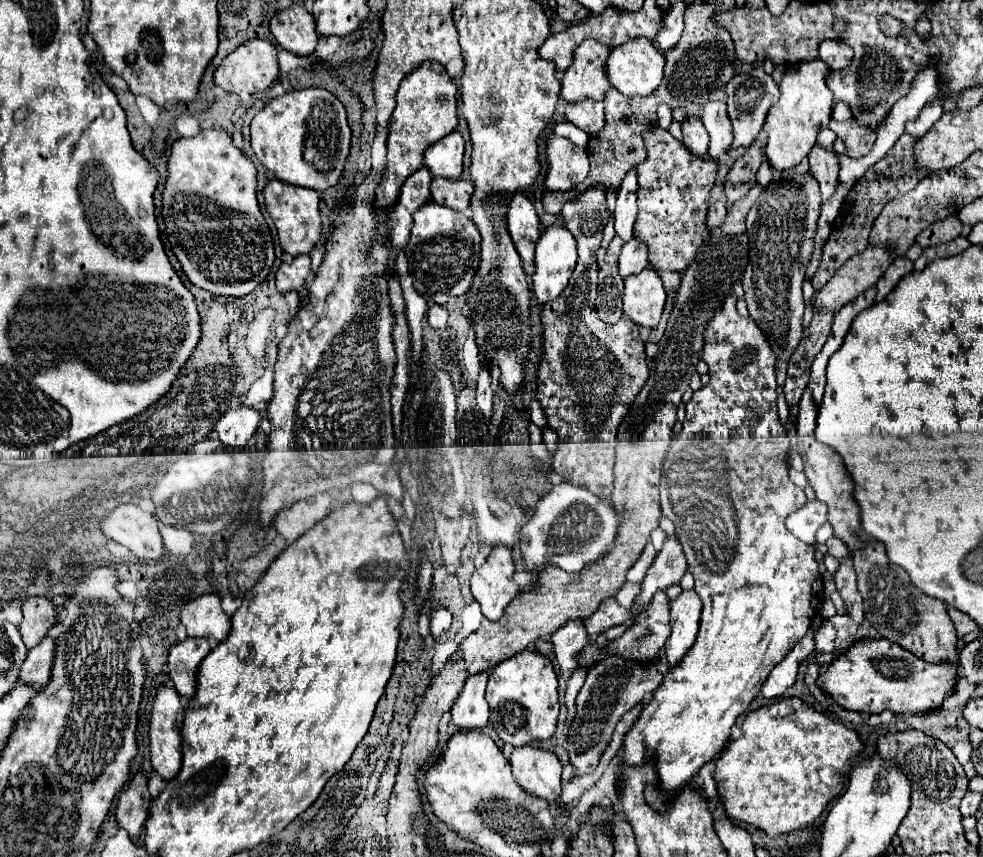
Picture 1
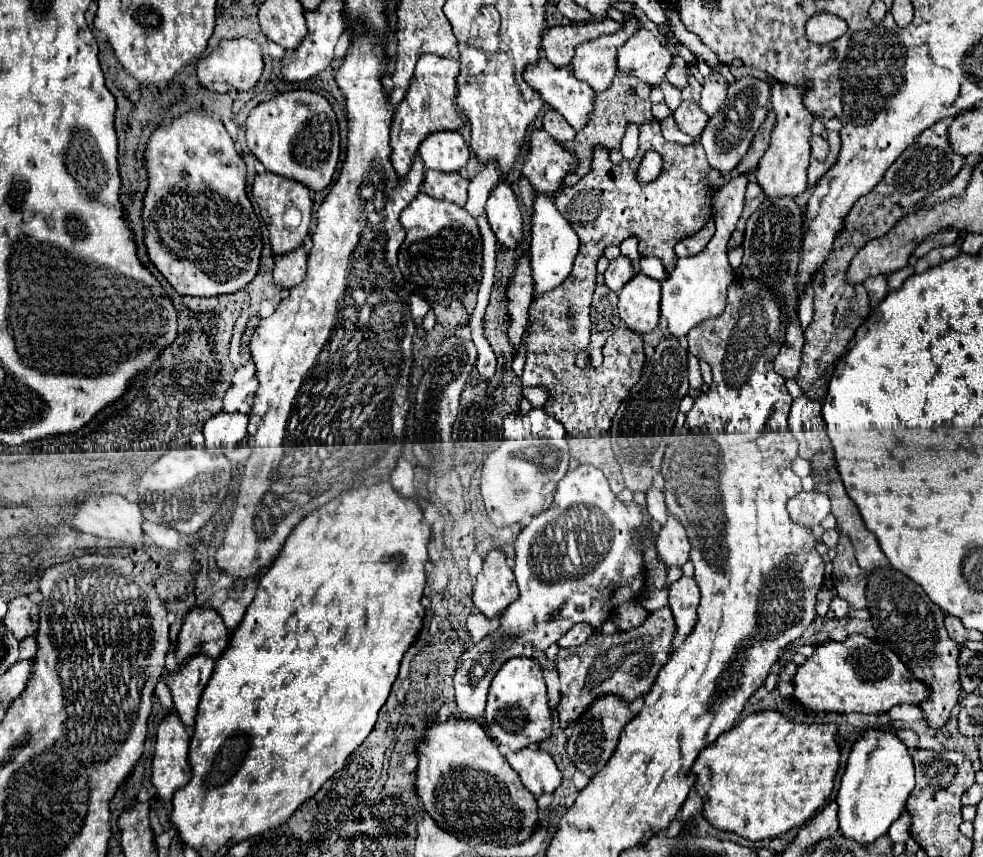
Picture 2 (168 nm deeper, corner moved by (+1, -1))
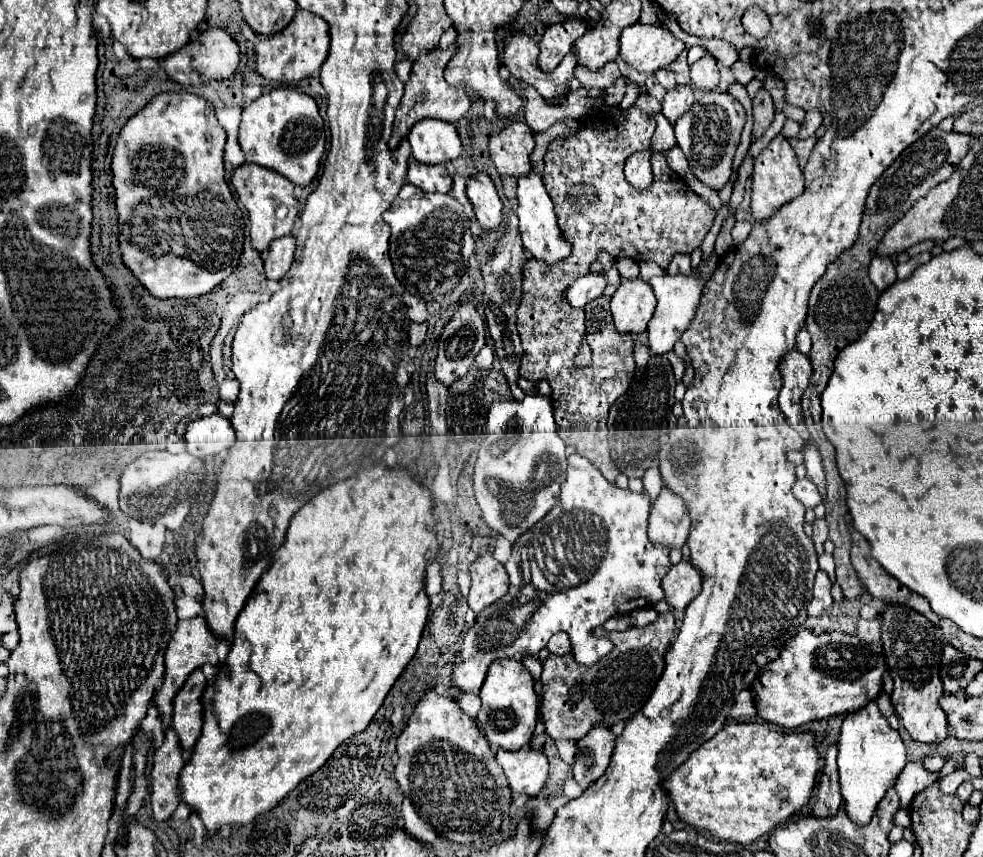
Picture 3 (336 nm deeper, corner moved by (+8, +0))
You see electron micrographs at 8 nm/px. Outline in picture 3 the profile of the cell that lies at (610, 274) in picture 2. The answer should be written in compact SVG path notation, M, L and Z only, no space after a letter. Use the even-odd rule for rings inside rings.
M589 272L587 276L581 276L575 280L575 284L571 284L571 288L567 290L567 300L571 306L583 308L587 302L599 298L603 294L605 286L607 286L605 272L599 272L599 274Z

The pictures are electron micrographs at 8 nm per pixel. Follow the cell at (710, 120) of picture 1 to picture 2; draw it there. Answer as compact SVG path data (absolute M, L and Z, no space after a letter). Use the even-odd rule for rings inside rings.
M712 73L712 77L708 77L704 81L700 105L708 115L716 113L720 109L720 105L726 99L726 89L728 89L728 81L720 73Z

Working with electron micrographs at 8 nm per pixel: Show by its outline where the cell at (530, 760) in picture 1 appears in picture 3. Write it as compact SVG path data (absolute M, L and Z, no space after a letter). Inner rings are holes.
M523 748L517 752L499 750L497 762L505 770L513 794L535 796L547 782L549 762L547 756L539 750L533 748Z

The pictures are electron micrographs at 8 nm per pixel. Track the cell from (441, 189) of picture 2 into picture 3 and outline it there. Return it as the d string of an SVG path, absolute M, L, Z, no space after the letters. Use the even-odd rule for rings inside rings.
M411 162L409 172L407 172L407 180L413 186L421 188L423 192L449 194L453 188L453 178L443 164L441 166L429 166L429 164Z

